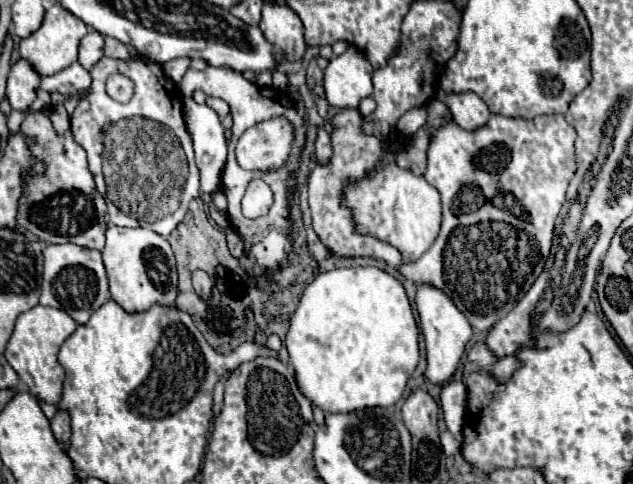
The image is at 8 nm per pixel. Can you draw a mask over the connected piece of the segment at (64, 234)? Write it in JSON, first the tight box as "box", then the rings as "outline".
{"box":[17,112,107,250],"outline":[[[29,112],[21,122],[21,134],[35,160],[45,164],[45,172],[25,172],[23,194],[17,206],[17,224],[45,244],[73,242],[85,248],[103,250],[107,228],[107,204],[95,188],[87,166],[85,150],[75,142],[71,130],[57,134],[47,112]]]}

